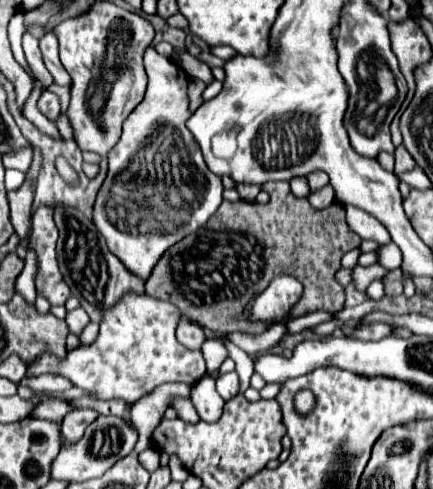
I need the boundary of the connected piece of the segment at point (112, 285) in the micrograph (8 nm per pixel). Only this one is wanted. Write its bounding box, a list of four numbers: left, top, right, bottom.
[54,206,144,324]

